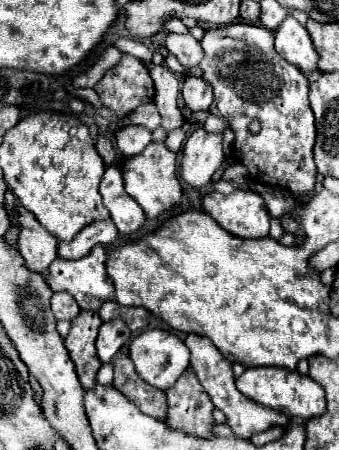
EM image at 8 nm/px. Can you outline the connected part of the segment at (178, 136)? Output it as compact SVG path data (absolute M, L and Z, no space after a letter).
M176 128L176 130L170 130L170 132L168 132L168 136L166 136L166 142L164 142L164 144L166 144L170 150L178 152L178 150L182 150L184 138L186 138L186 132L184 132L182 128Z

